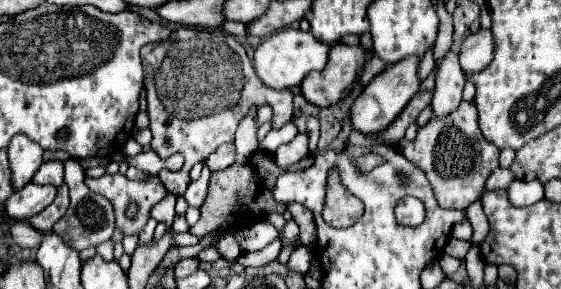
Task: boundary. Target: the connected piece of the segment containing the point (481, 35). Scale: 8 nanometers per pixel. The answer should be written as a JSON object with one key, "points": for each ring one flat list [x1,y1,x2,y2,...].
{"points":[[479,30,463,40,459,60,465,74,479,72,491,62,491,52,493,52,491,44,493,44,493,36,489,34,489,30]]}

